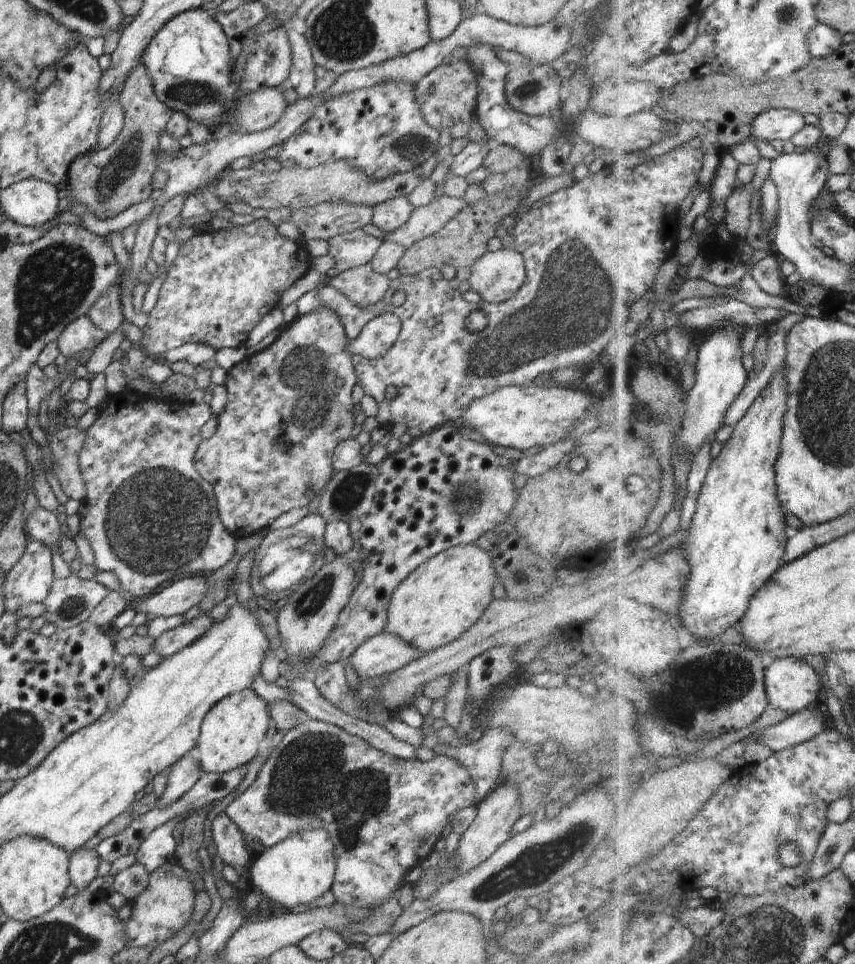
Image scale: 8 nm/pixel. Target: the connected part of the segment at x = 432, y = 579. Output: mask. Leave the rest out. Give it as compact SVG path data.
M476 543L450 547L423 562L413 570L392 593L387 612L384 631L403 638L409 645L415 646L425 654L435 651L460 638L488 608L494 597L494 586L498 582L492 558Z

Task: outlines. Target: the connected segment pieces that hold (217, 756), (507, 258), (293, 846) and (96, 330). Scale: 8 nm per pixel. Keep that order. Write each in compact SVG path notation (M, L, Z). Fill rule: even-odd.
M244 689L221 698L204 716L197 745L196 760L204 773L222 774L246 765L258 754L260 742L268 732L271 716L267 701L252 689Z
M516 249L487 252L471 266L471 287L489 303L511 299L524 281L524 259Z
M310 829L291 834L266 850L259 850L250 870L256 891L272 904L292 908L296 904L311 906L331 886L335 875L334 845L324 829Z
M86 314L68 324L55 343L66 358L74 358L82 350L95 349L108 335L108 329L94 326Z

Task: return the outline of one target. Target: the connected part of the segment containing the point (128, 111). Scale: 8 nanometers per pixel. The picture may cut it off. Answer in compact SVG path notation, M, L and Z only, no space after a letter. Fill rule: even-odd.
M140 62L128 75L117 103L124 113L124 126L116 140L105 149L90 151L76 157L66 172L72 203L86 206L98 220L114 218L133 204L145 201L153 191L153 174L160 169L157 161L158 136L167 130L174 111L161 103L146 66Z

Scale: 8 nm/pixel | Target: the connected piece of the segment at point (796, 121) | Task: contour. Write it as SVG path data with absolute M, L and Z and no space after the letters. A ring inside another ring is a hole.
M794 109L765 110L753 124L753 137L768 142L792 141L793 136L806 124L804 116Z

